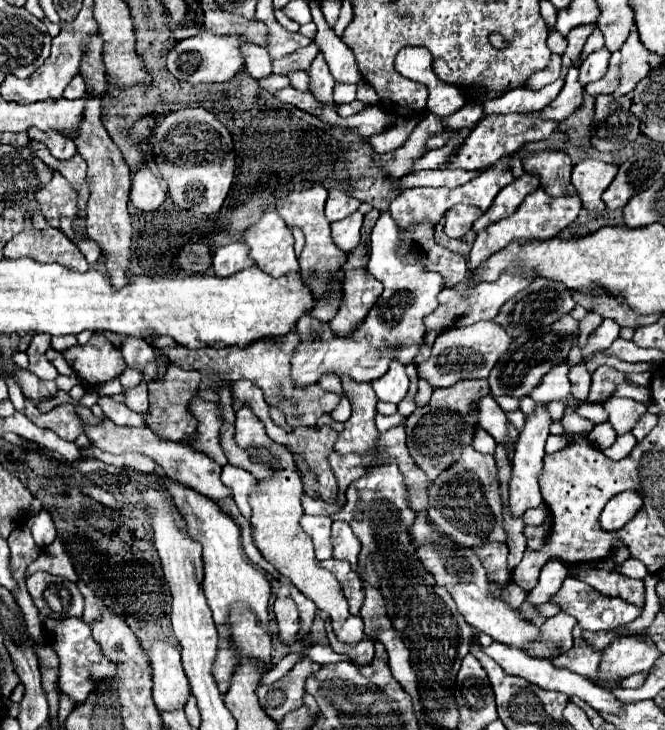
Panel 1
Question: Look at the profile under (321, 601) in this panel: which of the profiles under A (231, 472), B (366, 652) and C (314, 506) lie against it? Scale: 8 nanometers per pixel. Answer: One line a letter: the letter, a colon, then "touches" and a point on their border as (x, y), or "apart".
A: touches (248, 499)
B: touches (337, 635)
C: touches (301, 504)

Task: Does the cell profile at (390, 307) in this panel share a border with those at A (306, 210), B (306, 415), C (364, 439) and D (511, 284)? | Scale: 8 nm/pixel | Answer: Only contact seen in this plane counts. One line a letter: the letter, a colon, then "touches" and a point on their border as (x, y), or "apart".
A: touches (318, 318)
B: touches (290, 365)
C: touches (354, 380)
D: touches (431, 312)

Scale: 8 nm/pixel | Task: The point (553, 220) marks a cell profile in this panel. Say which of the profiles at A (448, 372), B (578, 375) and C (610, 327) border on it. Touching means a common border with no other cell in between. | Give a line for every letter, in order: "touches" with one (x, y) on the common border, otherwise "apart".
A: apart
B: apart
C: apart

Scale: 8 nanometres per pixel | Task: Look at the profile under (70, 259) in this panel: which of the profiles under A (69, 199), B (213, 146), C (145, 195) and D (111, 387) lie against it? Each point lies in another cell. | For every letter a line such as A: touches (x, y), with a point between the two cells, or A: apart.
A: touches (43, 215)
B: apart
C: apart
D: apart

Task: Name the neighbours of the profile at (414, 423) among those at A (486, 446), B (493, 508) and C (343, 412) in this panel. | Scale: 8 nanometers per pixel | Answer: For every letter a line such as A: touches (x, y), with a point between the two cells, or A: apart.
A: touches (473, 434)
B: touches (451, 464)
C: apart

